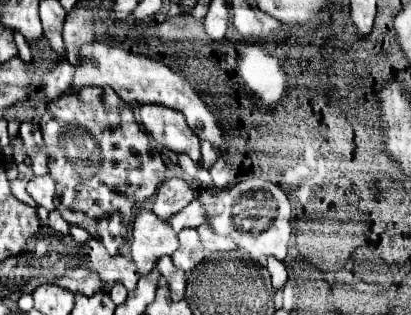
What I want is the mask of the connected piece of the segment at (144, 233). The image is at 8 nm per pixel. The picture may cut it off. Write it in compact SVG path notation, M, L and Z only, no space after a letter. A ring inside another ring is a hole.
M140 210L134 222L134 240L132 240L132 260L140 276L152 272L154 264L162 256L172 256L178 248L176 232L160 220L154 212Z

